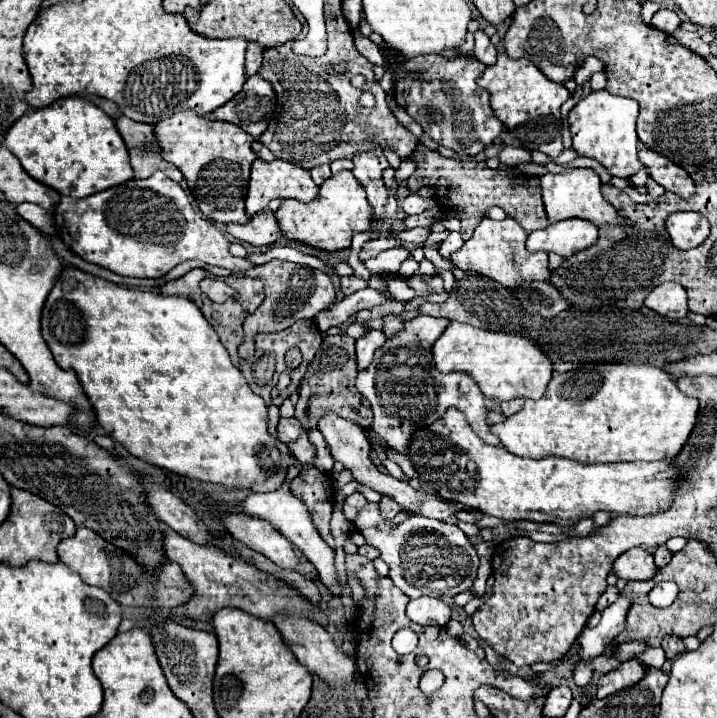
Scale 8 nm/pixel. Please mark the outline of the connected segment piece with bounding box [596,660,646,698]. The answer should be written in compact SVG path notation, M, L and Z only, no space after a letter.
M628 660L624 664L620 664L618 670L612 670L612 672L604 674L598 680L596 698L606 698L612 692L618 692L622 688L634 686L636 682L640 682L644 672L646 672L646 668L638 660Z

